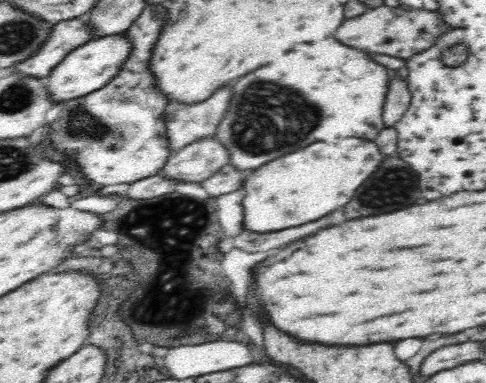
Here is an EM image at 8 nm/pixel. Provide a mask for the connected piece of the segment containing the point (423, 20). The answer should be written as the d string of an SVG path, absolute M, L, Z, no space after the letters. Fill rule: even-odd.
M384 4L369 8L365 14L348 18L340 30L336 32L336 38L340 42L371 54L382 54L409 61L413 56L422 54L435 47L451 33L455 28L446 24L444 16L438 10L426 10L415 8L406 10L398 6L386 6Z

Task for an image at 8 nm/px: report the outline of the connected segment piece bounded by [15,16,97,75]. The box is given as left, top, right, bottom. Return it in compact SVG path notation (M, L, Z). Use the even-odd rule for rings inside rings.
M85 16L58 22L52 29L51 37L43 49L36 53L26 64L15 66L15 70L27 71L28 74L46 75L53 71L76 47L96 38L92 19Z

